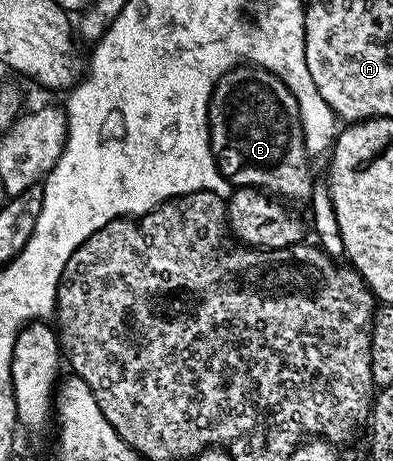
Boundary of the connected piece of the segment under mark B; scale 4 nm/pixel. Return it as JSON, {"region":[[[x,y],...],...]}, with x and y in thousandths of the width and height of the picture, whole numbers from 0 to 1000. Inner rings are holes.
{"region":[[[631,137],[603,143],[601,150],[580,150],[580,154],[557,169],[552,187],[542,191],[542,213],[532,219],[532,315],[542,323],[542,336],[552,343],[552,369],[565,384],[580,388],[595,403],[639,401],[662,406],[687,423],[702,423],[715,432],[735,432],[725,427],[776,427],[794,430],[796,403],[802,386],[786,369],[789,334],[776,328],[776,295],[771,293],[771,275],[766,273],[766,252],[761,249],[761,223],[751,215],[751,206],[718,180],[702,158],[690,158],[677,150],[656,150],[651,141]]]}

